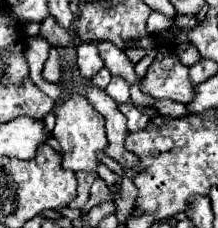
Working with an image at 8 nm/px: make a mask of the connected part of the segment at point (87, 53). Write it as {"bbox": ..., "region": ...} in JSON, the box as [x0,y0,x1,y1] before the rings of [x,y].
{"bbox":[76,44,104,80],"region":[[[80,44],[76,48],[76,52],[78,52],[76,68],[78,68],[80,76],[86,78],[86,80],[90,80],[104,66],[102,64],[102,58],[100,58],[100,54],[98,54],[98,50],[96,50],[94,44]]]}

